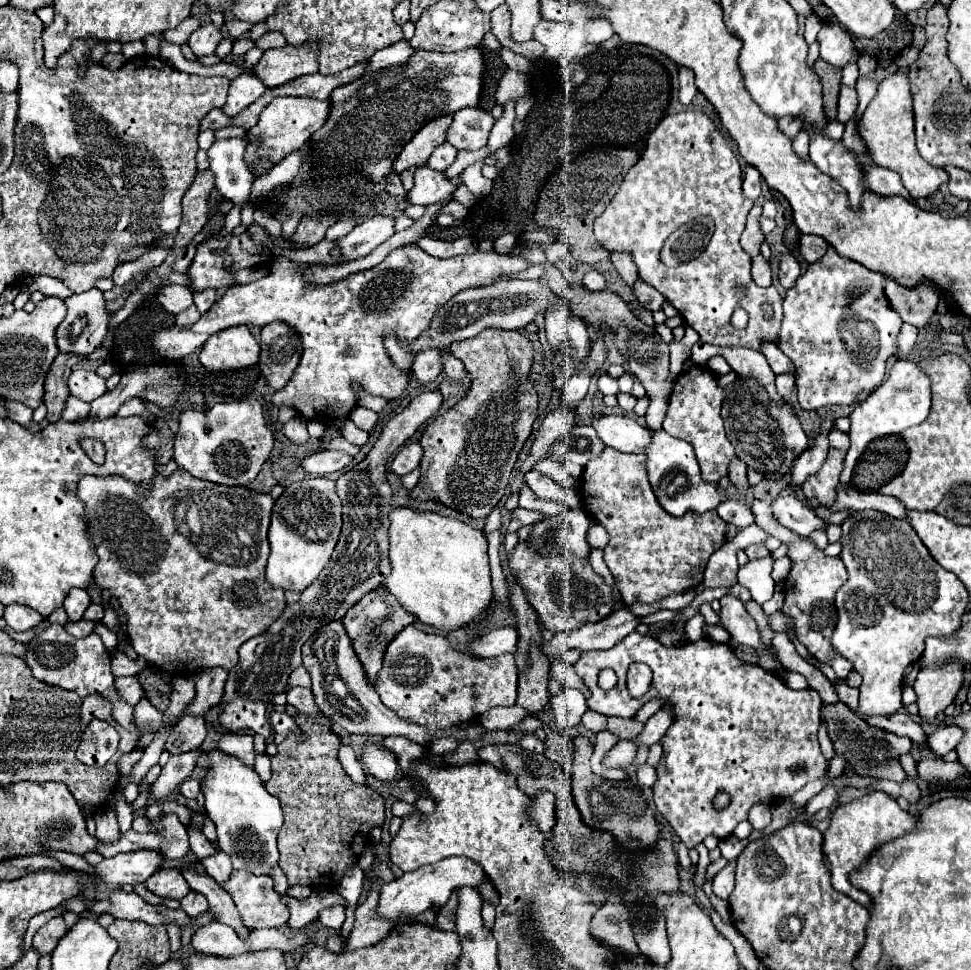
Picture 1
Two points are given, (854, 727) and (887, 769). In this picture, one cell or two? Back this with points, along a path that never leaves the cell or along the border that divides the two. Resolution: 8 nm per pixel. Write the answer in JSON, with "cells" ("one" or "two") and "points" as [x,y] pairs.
{"cells":"one","points":[[867,752]]}

